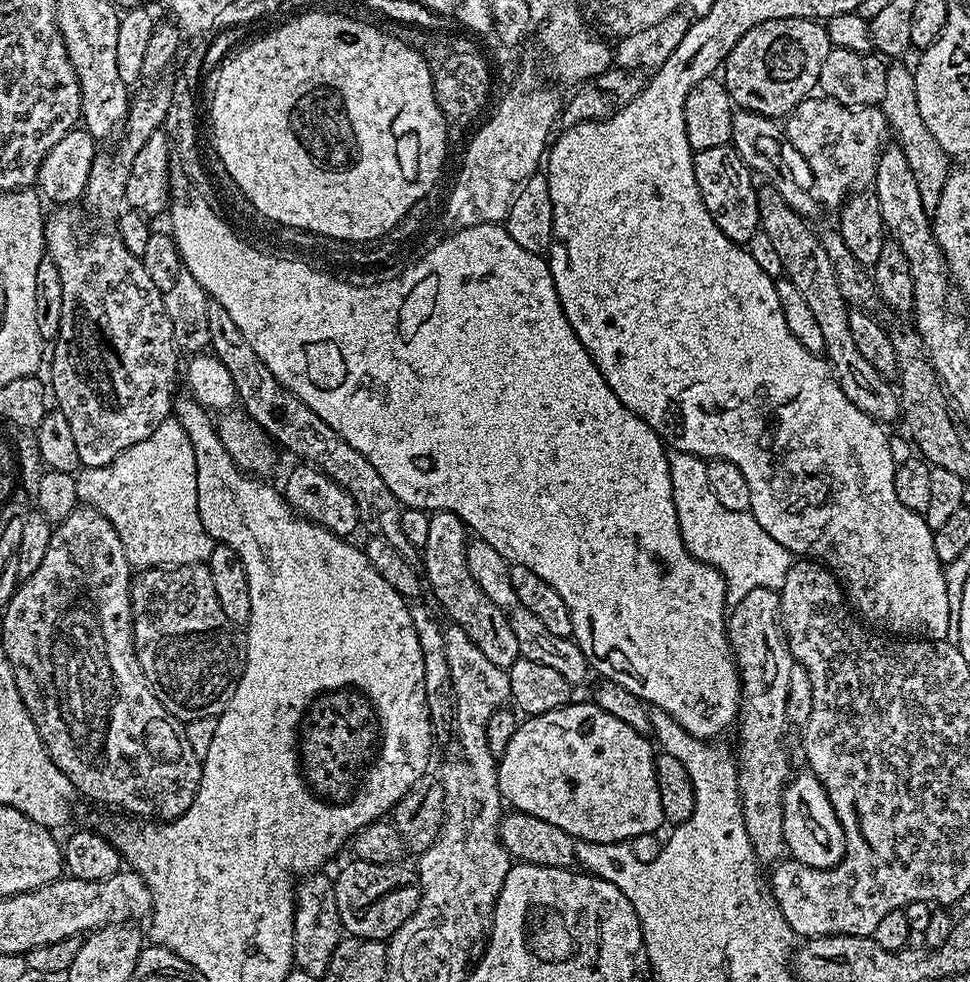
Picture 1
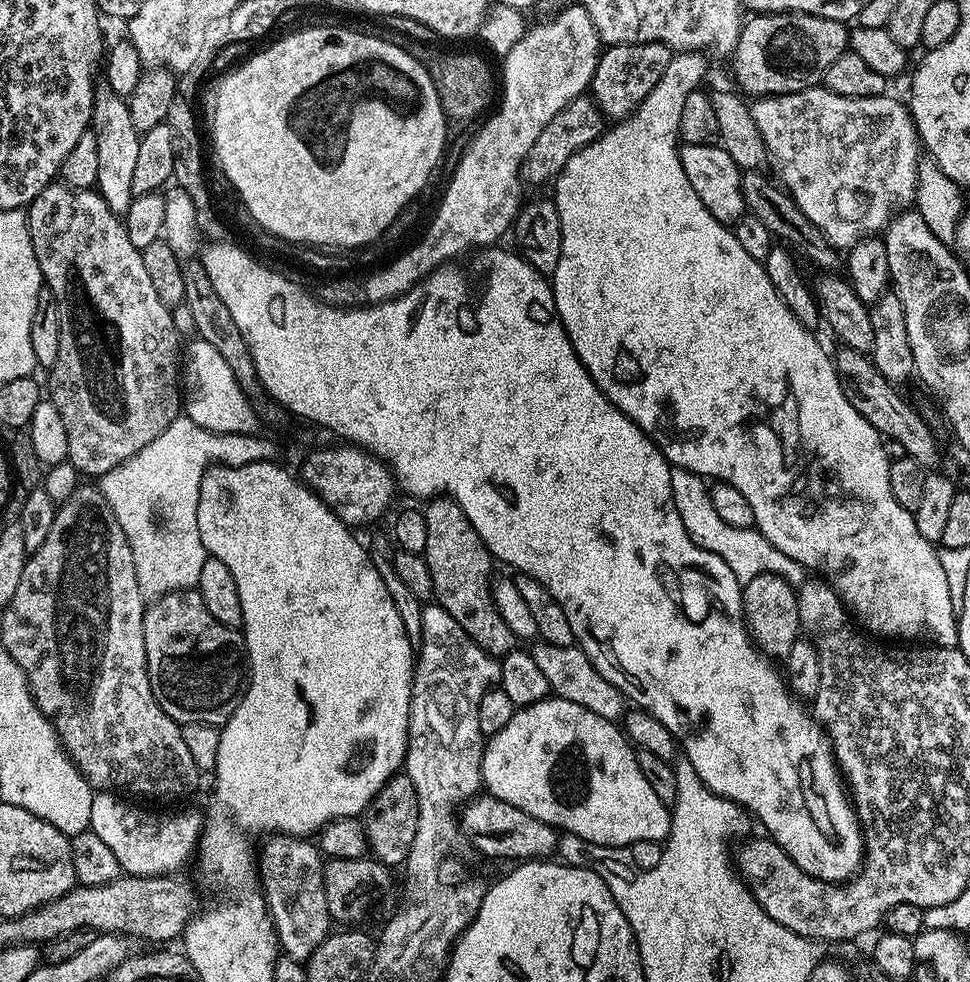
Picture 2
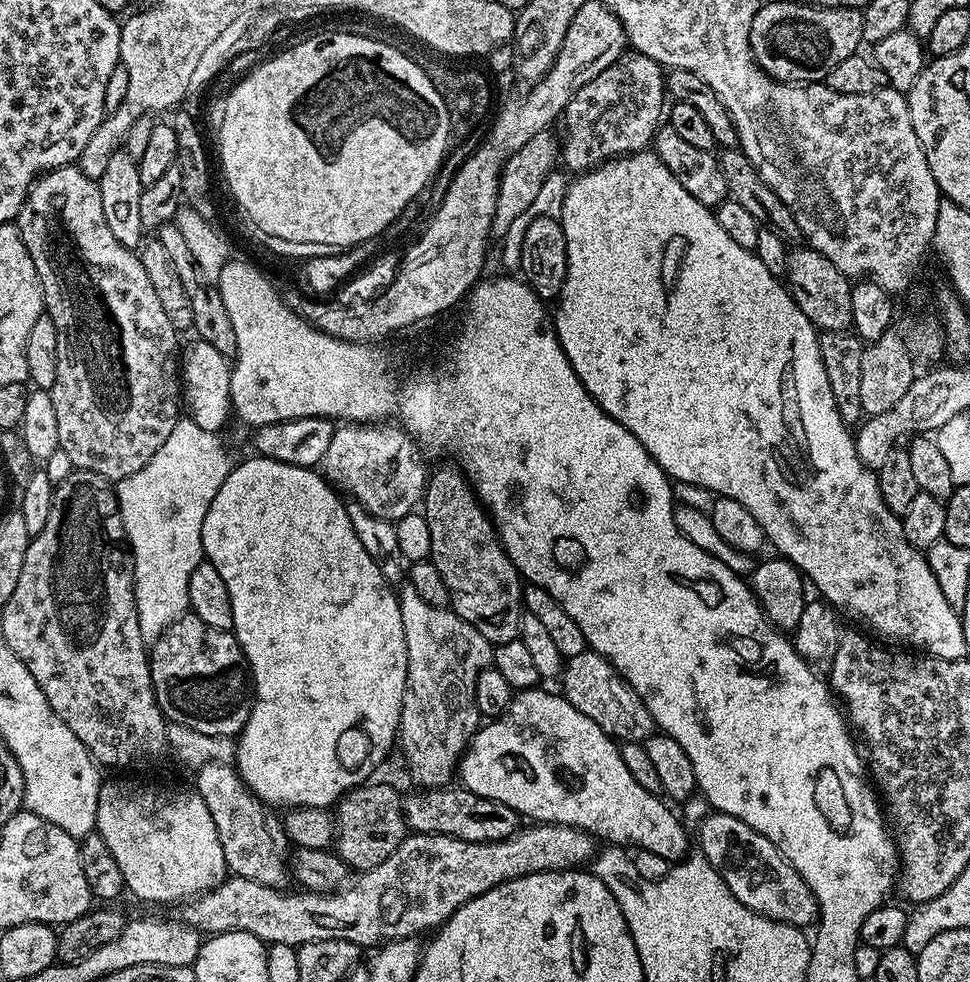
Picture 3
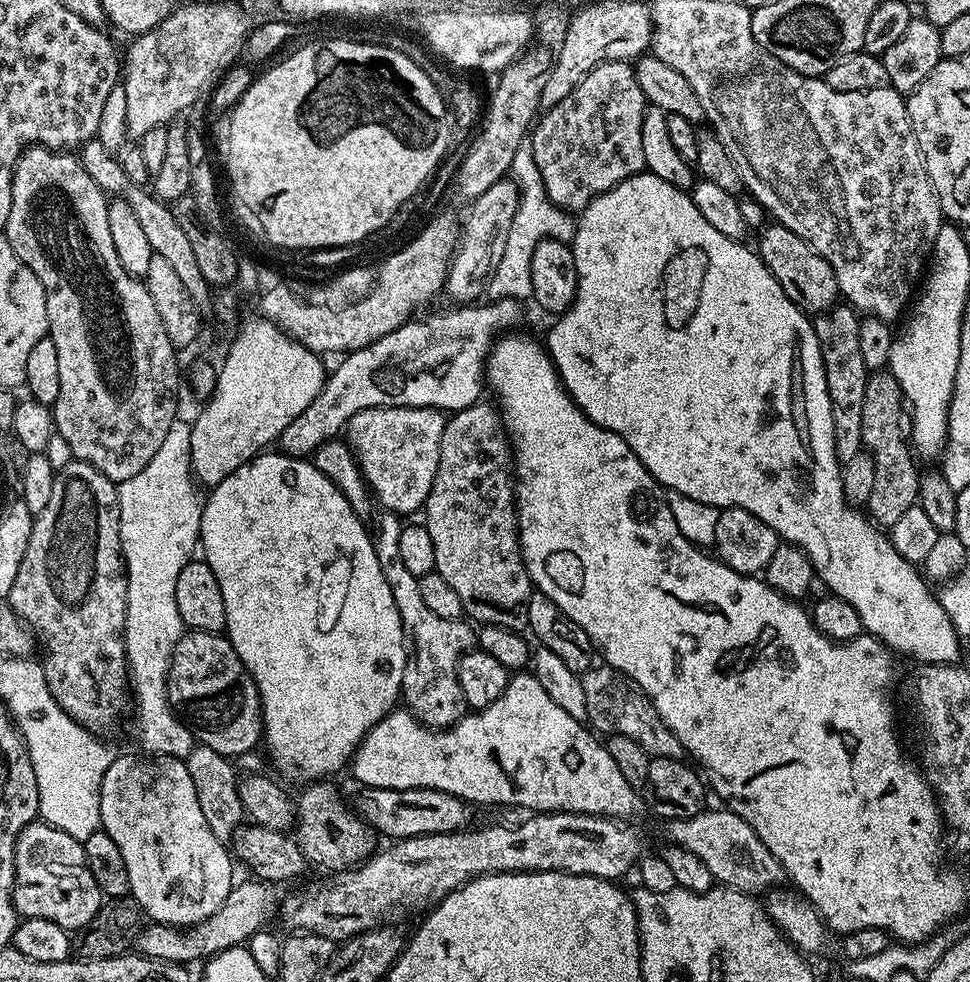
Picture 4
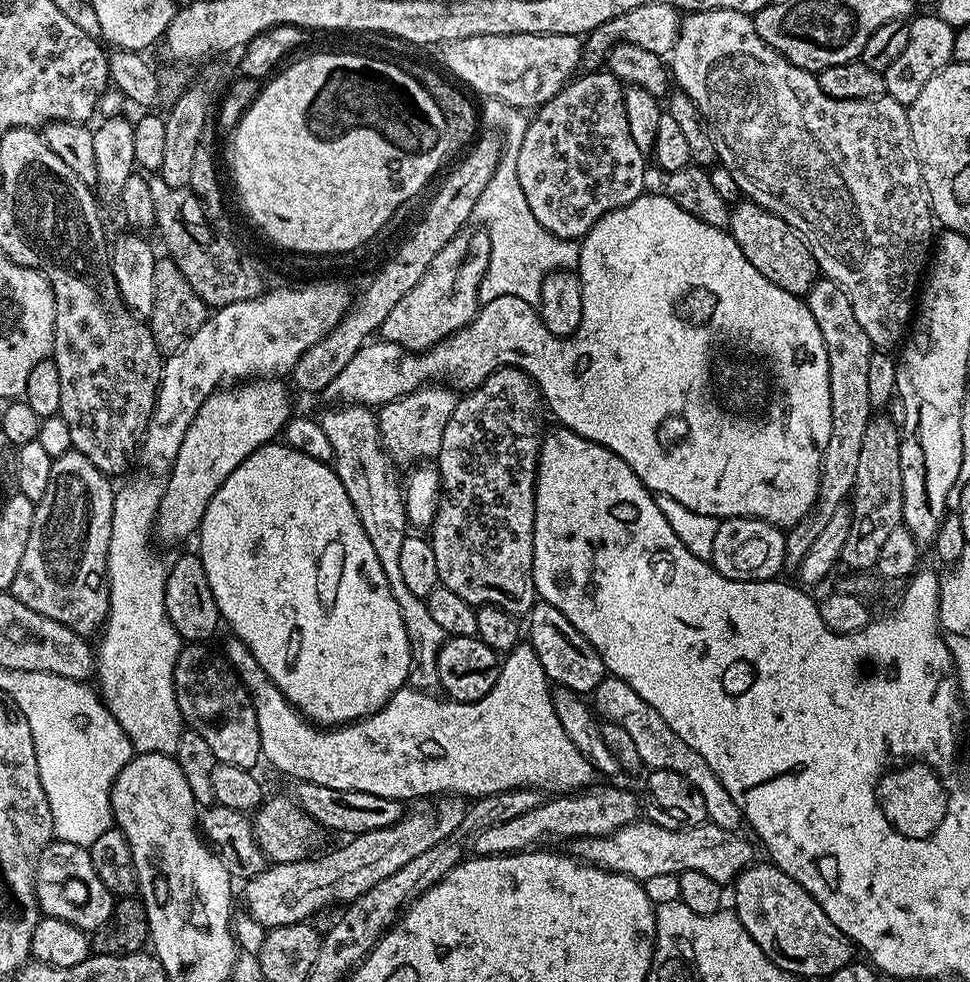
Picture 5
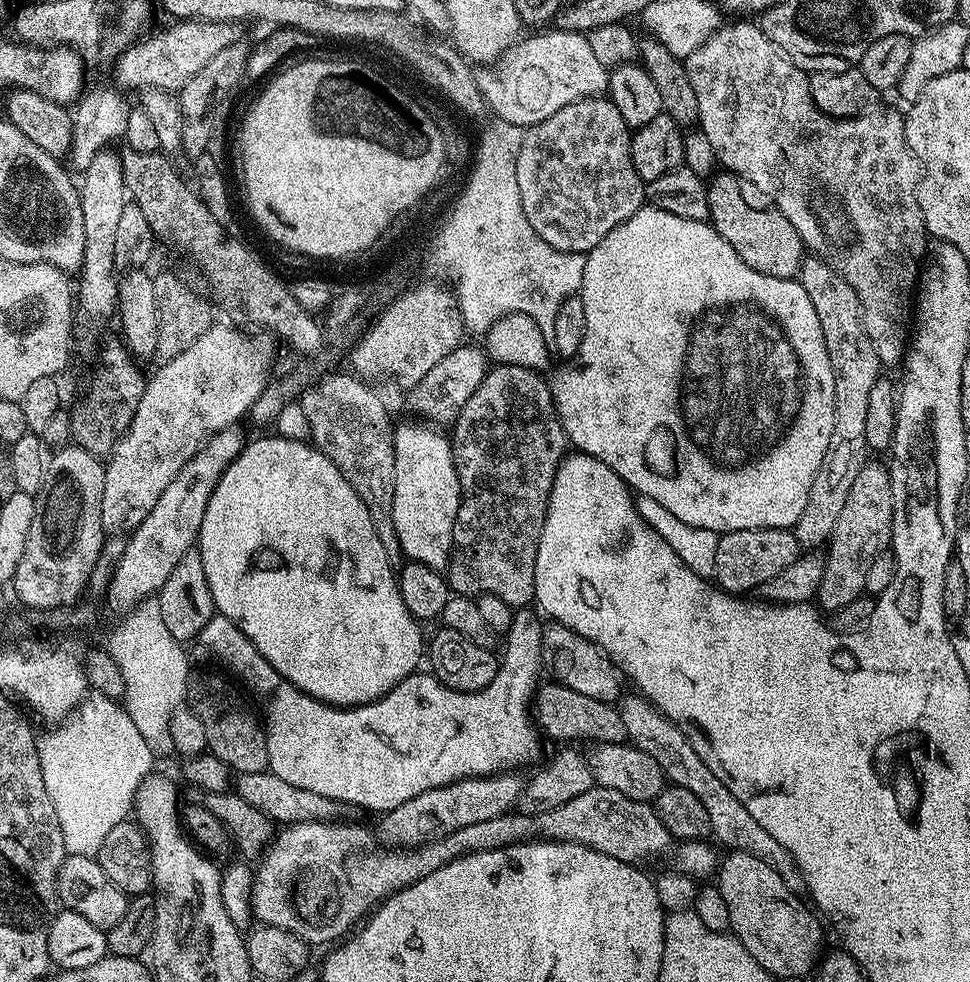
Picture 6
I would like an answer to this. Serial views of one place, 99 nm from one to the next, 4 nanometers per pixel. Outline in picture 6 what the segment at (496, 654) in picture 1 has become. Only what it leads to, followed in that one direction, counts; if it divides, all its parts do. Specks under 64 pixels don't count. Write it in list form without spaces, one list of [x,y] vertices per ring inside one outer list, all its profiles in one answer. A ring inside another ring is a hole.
[[[497,364],[489,367],[484,381],[470,394],[470,402],[462,406],[455,424],[450,428],[450,443],[452,446],[452,461],[456,467],[456,473],[460,479],[460,505],[458,514],[454,518],[454,530],[452,531],[452,552],[448,555],[446,579],[449,589],[457,596],[475,598],[477,596],[493,596],[502,598],[512,609],[523,608],[531,605],[534,600],[534,562],[536,561],[536,547],[540,541],[540,531],[544,525],[544,516],[548,513],[548,495],[552,489],[552,483],[556,477],[556,468],[566,455],[566,449],[570,441],[564,434],[564,425],[560,423],[556,415],[556,406],[552,403],[552,389],[547,379],[540,377],[541,373],[534,368],[526,366],[514,366],[513,364]]]

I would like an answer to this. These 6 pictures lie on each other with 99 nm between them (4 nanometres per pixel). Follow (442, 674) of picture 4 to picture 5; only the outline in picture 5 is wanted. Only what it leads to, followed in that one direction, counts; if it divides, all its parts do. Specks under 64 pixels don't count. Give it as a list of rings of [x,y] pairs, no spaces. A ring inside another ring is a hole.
[[[344,404],[332,406],[325,416],[319,417],[322,430],[326,432],[330,445],[333,446],[333,461],[338,478],[342,486],[346,486],[346,494],[350,494],[350,502],[354,502],[354,510],[362,522],[362,528],[366,530],[366,538],[374,546],[374,554],[378,554],[378,562],[382,562],[382,570],[386,574],[386,582],[390,582],[390,590],[402,610],[402,622],[406,626],[408,641],[412,647],[412,669],[408,672],[408,684],[421,690],[432,690],[439,685],[438,678],[438,654],[442,650],[446,639],[442,626],[434,622],[434,618],[428,609],[425,597],[415,596],[402,582],[401,555],[402,542],[410,534],[410,521],[408,518],[408,506],[402,484],[396,481],[396,468],[391,456],[384,451],[384,442],[380,438],[380,421],[377,413],[371,407],[362,404]]]

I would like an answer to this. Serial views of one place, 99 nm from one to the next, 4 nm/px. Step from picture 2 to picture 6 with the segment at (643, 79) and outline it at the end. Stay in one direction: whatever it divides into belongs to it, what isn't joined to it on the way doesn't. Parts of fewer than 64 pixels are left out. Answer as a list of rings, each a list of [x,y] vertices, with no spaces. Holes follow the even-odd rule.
[[[586,96],[583,100],[562,106],[550,118],[531,125],[524,137],[516,159],[518,174],[518,198],[530,226],[542,238],[550,242],[554,250],[586,254],[626,218],[645,207],[644,187],[638,170],[634,170],[630,147],[630,130],[618,114],[611,99],[604,96]]]

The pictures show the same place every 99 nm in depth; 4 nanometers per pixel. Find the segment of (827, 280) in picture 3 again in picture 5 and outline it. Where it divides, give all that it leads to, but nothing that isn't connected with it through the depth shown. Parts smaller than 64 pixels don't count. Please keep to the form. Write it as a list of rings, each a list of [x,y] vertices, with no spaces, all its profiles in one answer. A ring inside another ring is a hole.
[[[741,202],[728,213],[727,231],[740,248],[746,262],[774,286],[782,286],[790,294],[803,297],[818,279],[818,265],[807,244],[788,227],[786,221],[767,212],[759,204]]]

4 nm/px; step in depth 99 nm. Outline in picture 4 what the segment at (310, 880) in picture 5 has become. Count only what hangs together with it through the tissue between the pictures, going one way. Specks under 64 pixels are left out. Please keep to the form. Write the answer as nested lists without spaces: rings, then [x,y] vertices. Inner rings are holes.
[[[248,878],[236,888],[236,896],[225,895],[219,912],[210,918],[191,925],[187,930],[171,924],[149,923],[141,927],[138,937],[139,955],[152,960],[164,960],[167,964],[192,966],[195,960],[207,961],[227,948],[241,947],[254,933],[261,931],[276,912],[276,892],[271,883],[259,878]]]

